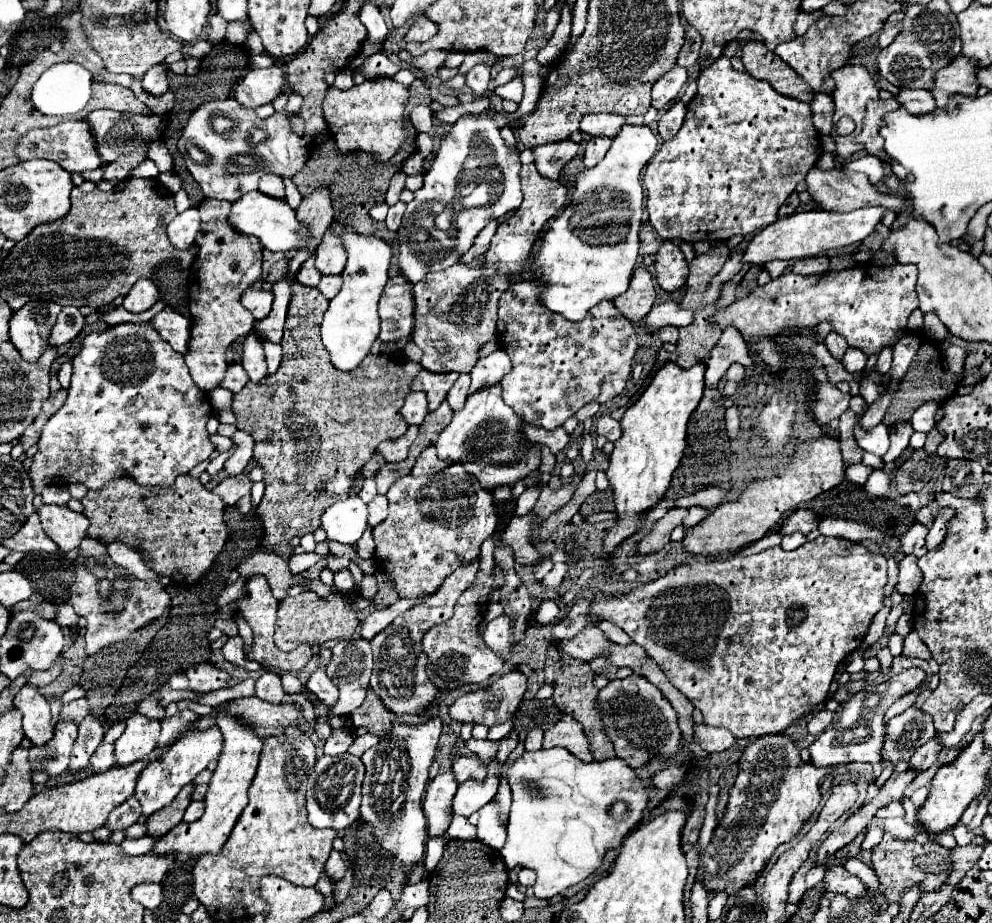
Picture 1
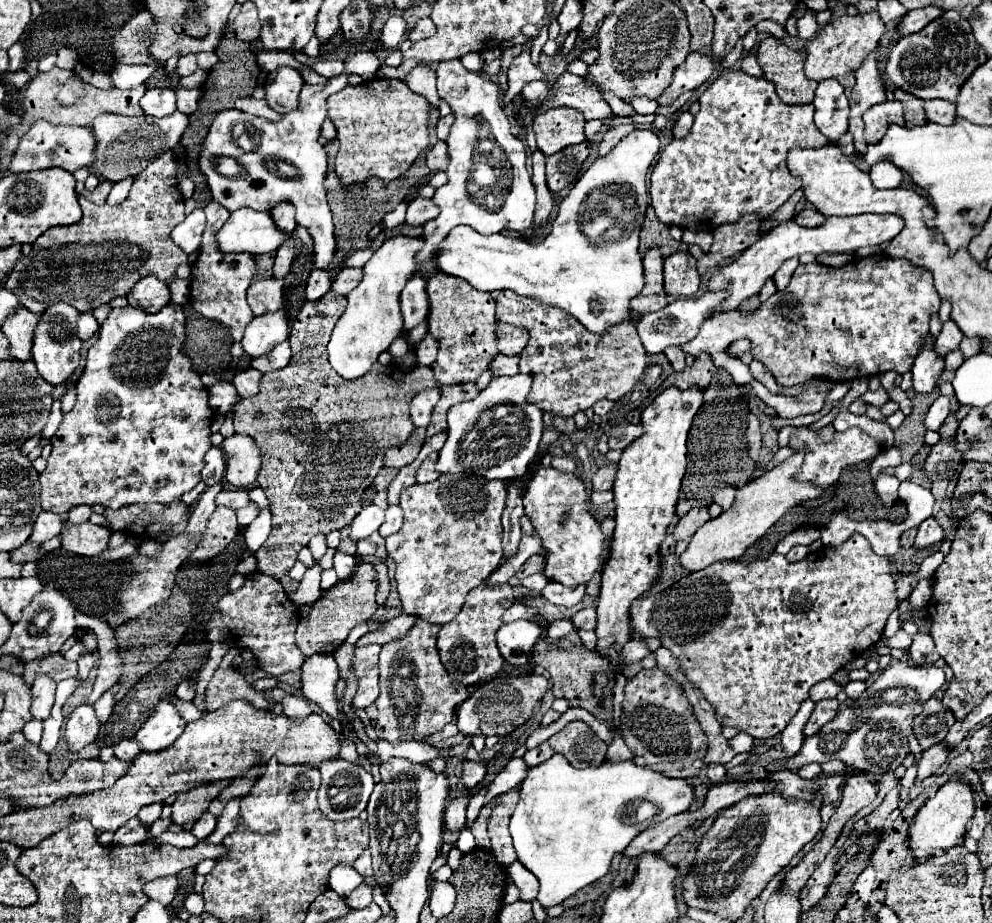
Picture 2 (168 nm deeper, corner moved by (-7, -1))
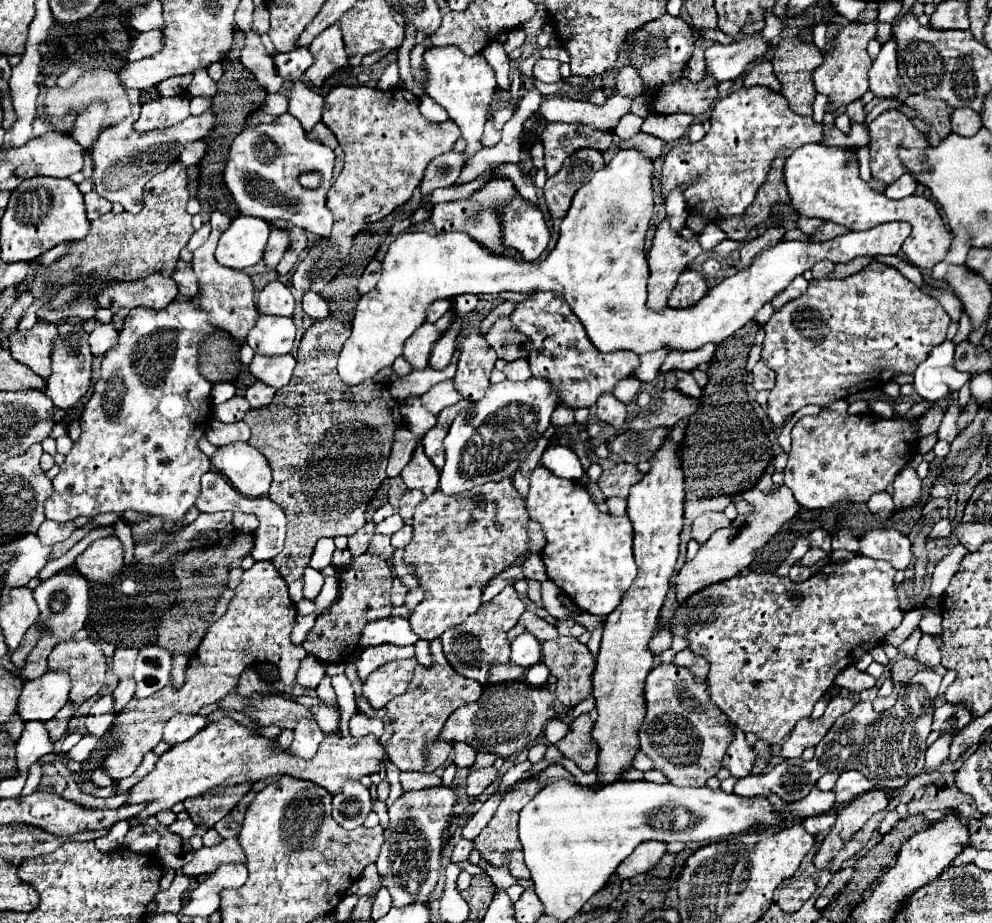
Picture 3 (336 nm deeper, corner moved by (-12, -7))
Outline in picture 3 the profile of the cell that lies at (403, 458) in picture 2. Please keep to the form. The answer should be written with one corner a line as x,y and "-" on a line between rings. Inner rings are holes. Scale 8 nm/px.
400,428
396,432
396,440
392,446
392,454
390,454
390,462
388,462
388,476
400,476
402,468
410,462
416,446
422,442
420,434
410,432
408,428

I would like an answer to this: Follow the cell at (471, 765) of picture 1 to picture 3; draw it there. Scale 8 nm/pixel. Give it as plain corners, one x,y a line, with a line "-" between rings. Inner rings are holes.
480,768
480,770
470,772
468,784
466,784
468,796
472,796
472,798
480,796
496,778
498,778
498,770
496,768

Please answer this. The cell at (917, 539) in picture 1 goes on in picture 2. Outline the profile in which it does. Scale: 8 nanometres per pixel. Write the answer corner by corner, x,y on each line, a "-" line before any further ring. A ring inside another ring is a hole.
933,516
919,524
917,536
915,536
915,548
929,548
941,540
943,540
943,528
937,524

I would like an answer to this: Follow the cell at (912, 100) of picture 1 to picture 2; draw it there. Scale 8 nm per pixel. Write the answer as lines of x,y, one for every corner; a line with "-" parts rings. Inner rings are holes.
927,100
925,114
935,124
951,124
957,118
957,106
947,100

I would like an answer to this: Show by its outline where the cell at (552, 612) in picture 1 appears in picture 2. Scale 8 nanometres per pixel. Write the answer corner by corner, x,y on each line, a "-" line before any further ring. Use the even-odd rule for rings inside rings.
517,620
511,624
503,624
497,632
497,646
501,656
513,664
523,666
529,662
531,650
541,636
541,626
531,620

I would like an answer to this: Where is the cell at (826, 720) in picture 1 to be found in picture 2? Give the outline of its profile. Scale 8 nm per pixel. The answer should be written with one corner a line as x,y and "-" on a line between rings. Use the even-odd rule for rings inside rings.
825,698
821,702
817,702
809,722
803,726
803,736
813,736
815,732
819,732
819,728
829,722
831,718
835,718
837,714
837,708
839,708
839,702
837,698

